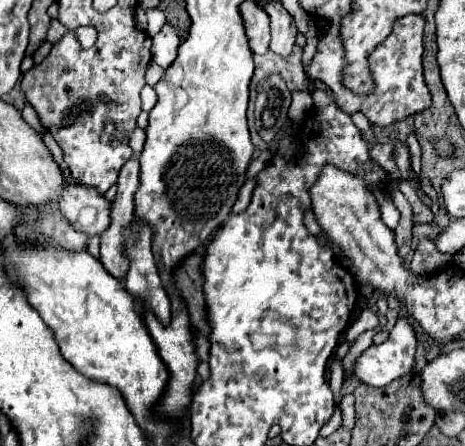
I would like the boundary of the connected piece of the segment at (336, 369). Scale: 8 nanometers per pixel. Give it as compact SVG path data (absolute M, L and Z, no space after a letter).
M333 362L331 364L331 392L335 396L335 408L341 406L341 388L343 388L343 382L345 382L345 376L343 376L343 370L341 370L341 362Z

